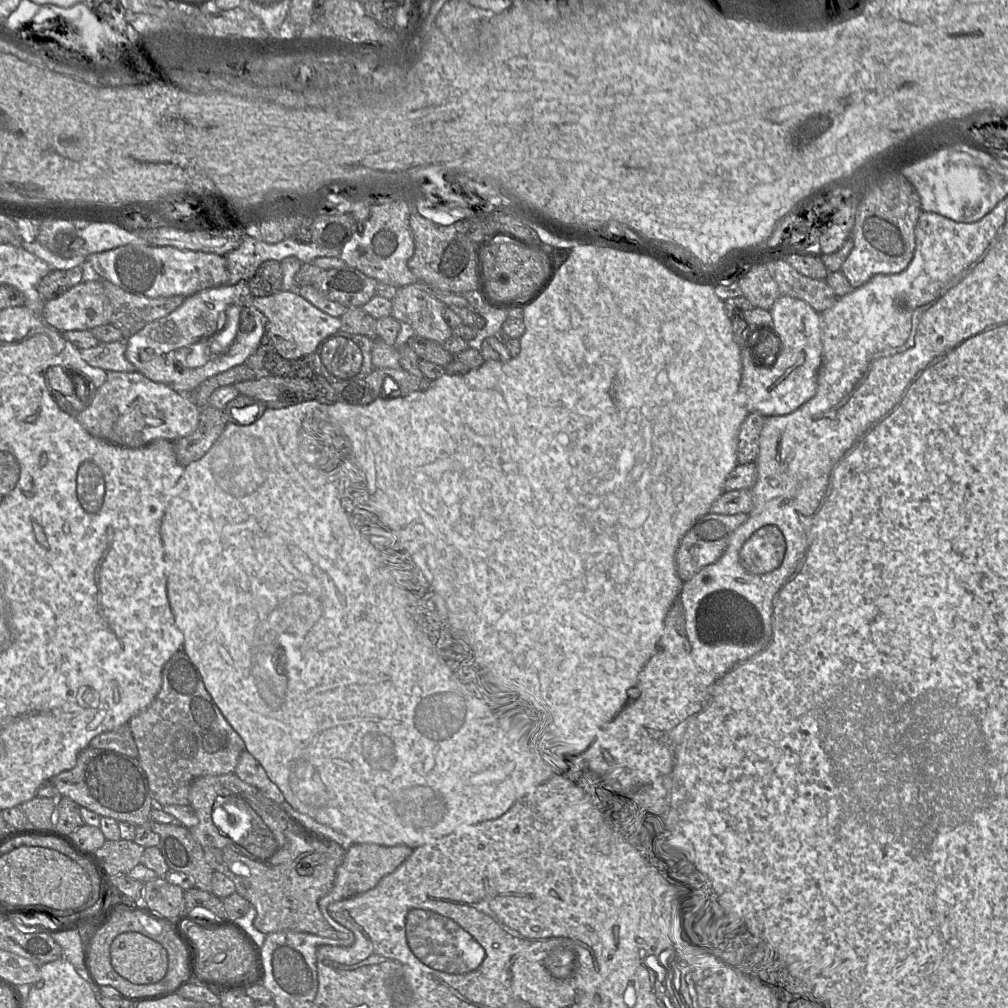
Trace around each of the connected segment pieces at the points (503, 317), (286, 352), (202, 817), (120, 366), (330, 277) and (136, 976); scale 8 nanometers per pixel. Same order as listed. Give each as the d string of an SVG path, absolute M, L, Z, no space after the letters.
M478 290L462 294L474 307L485 321L484 327L478 330L476 336L467 341L469 347L481 350L484 339L491 336L499 336L502 333L503 323L509 318L506 308L495 307L485 301Z
M281 290L269 297L254 297L253 304L266 317L266 335L275 351L289 361L313 353L325 338L341 330L340 318L323 312L297 290Z
M235 773L219 776L207 775L195 779L190 786L189 805L199 819L198 825L189 829L191 834L201 845L205 858L211 868L228 877L234 883L236 892L255 908L256 917L254 920L254 927L259 932L268 935L279 931L298 931L334 940L337 938L337 932L328 925L319 909L319 900L332 889L337 869L345 857L346 851L339 844L306 831L293 817L286 813L280 805L266 798L255 787L240 780Z
M125 340L99 343L97 346L80 351L81 358L91 367L106 372L135 372L135 367L125 358Z
M353 267L323 270L313 284L329 300L362 307L376 295L378 281Z
M124 932L113 940L110 961L118 975L136 985L159 982L168 968L164 947L137 932Z

